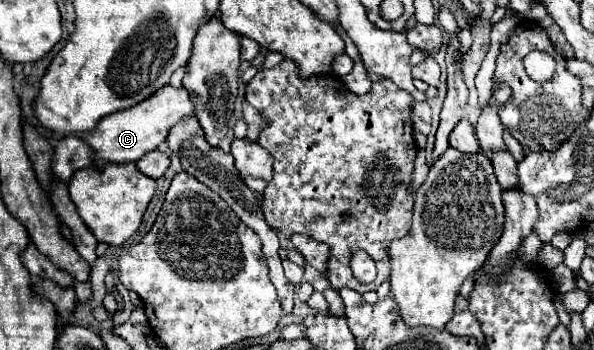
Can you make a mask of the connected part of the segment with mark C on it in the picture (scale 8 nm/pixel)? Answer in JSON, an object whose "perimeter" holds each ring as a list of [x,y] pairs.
{"perimeter":[[[167,85],[167,87],[159,89],[157,93],[153,93],[153,97],[147,97],[145,101],[141,101],[129,109],[103,117],[97,123],[97,127],[89,133],[83,133],[81,139],[95,153],[95,161],[93,161],[95,169],[103,169],[107,163],[135,163],[145,153],[155,151],[157,145],[165,141],[165,137],[173,125],[177,125],[185,117],[193,117],[193,115],[195,115],[193,101],[191,101],[189,93],[185,93],[183,87],[175,89],[175,87]]]}

